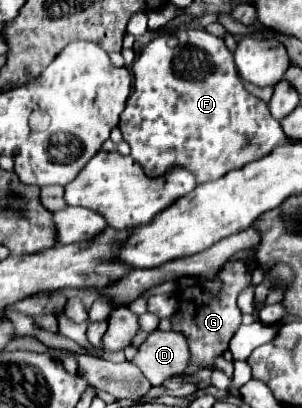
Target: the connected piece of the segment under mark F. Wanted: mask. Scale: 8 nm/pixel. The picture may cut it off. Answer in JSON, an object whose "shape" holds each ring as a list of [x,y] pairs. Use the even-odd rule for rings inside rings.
{"shape":[[[188,30],[174,38],[160,34],[140,50],[130,70],[134,76],[134,90],[126,100],[118,128],[132,148],[132,158],[140,162],[146,176],[158,178],[174,168],[186,168],[200,184],[224,176],[234,168],[242,168],[284,142],[284,132],[278,120],[270,116],[268,106],[244,90],[242,78],[234,66],[234,56],[228,52],[222,38],[204,30]]]}

